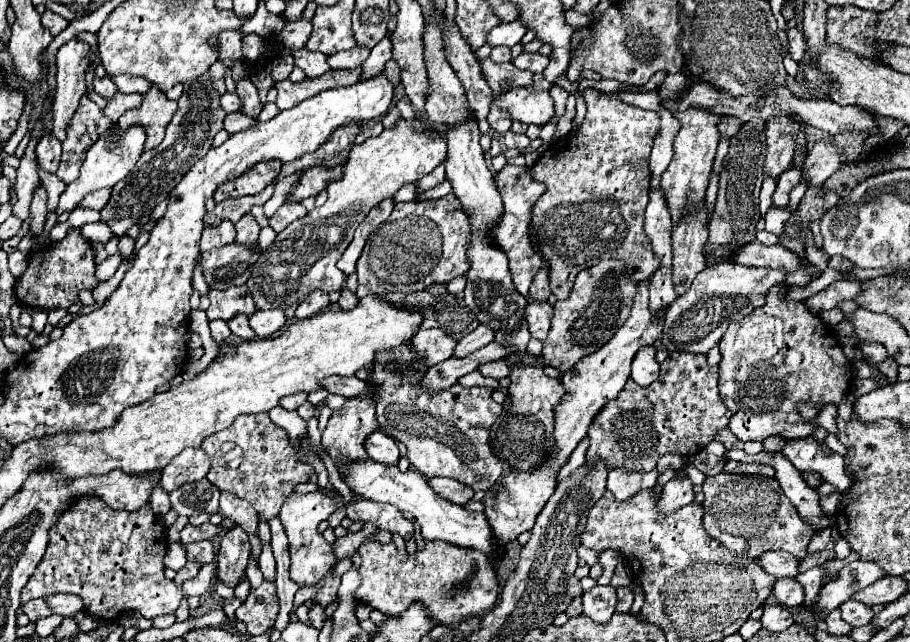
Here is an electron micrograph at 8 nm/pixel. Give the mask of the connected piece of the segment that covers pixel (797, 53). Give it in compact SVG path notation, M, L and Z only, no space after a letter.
M796 25L796 27L790 27L786 33L788 33L788 41L790 41L792 59L802 61L802 57L804 57L804 33L802 33L802 29Z

